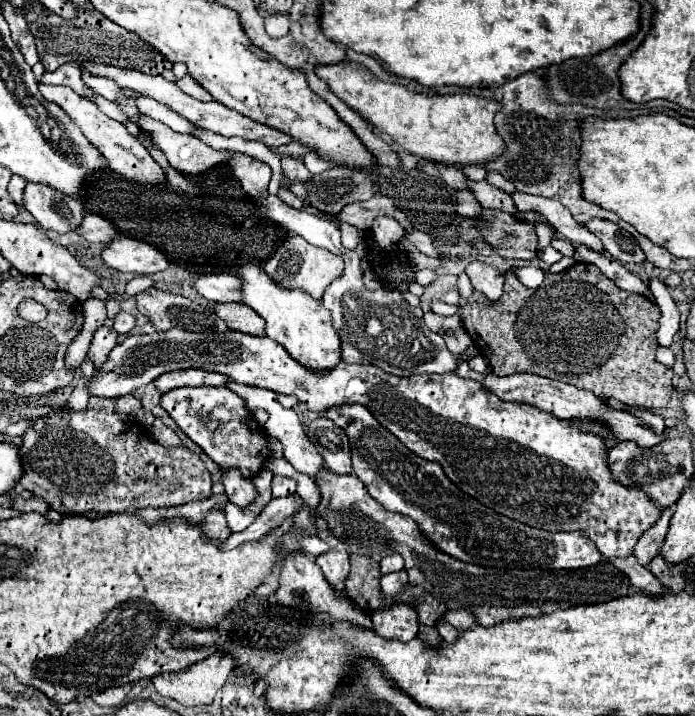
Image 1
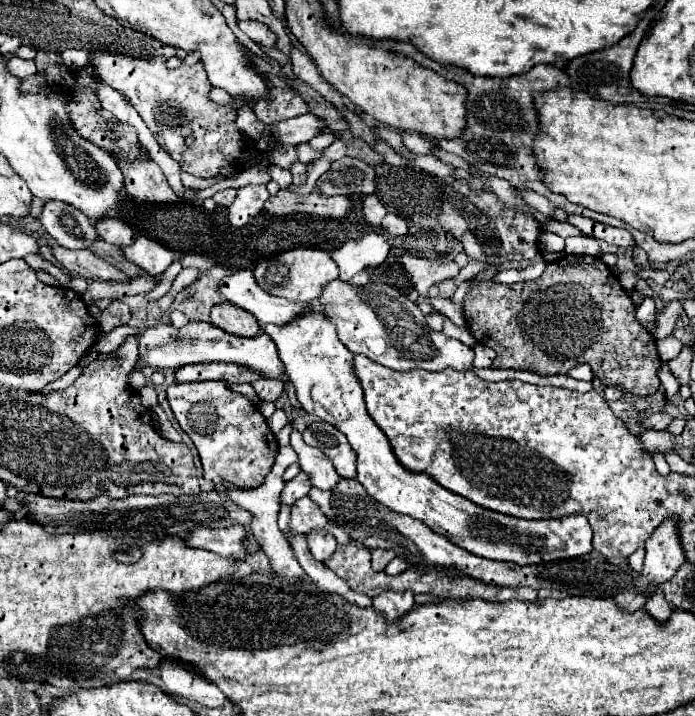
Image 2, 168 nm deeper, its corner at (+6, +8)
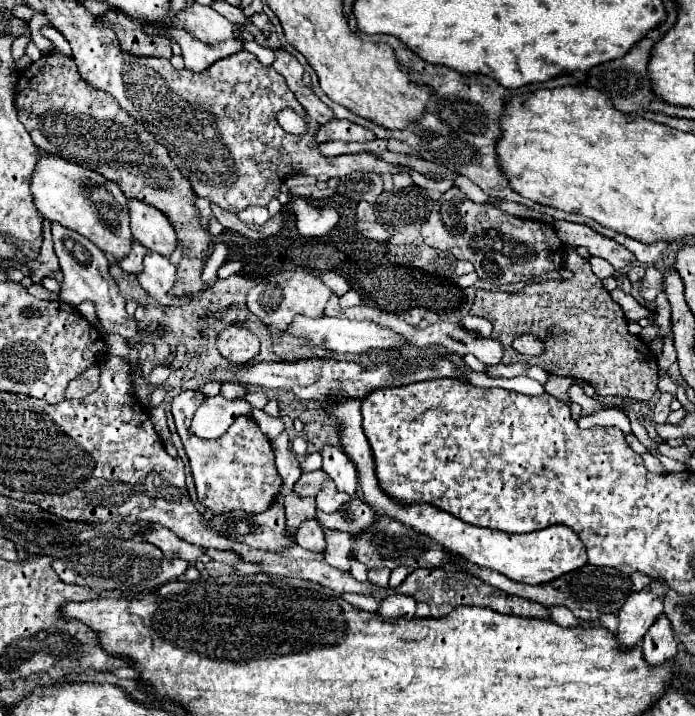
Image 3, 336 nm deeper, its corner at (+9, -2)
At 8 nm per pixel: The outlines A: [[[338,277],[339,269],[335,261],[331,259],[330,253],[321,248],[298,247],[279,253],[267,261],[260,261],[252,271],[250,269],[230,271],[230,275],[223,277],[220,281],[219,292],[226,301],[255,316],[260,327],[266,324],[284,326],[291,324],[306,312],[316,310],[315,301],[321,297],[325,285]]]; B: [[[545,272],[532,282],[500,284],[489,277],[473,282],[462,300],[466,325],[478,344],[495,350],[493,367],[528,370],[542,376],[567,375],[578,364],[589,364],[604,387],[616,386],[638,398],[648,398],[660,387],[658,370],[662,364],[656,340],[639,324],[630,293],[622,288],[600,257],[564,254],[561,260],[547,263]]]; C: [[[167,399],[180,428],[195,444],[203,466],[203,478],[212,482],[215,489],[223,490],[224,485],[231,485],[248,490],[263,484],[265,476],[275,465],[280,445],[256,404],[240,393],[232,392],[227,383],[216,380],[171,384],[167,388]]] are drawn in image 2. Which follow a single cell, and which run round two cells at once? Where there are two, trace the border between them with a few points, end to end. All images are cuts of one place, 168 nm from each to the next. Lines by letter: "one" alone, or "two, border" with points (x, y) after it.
A: two, border (252, 270), (254, 280), (269, 294), (314, 304)
B: one
C: one

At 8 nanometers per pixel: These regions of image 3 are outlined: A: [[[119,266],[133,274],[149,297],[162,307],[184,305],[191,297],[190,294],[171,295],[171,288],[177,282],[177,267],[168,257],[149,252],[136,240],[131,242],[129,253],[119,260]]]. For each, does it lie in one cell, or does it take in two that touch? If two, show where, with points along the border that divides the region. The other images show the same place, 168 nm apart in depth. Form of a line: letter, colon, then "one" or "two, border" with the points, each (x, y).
A: two, border (149, 253), (143, 256), (142, 266), (134, 275)

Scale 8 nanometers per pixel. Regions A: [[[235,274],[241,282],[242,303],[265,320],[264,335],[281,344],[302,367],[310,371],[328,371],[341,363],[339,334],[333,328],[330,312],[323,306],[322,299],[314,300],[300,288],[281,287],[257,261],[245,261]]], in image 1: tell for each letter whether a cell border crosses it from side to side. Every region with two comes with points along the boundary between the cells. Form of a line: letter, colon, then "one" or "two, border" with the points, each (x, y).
A: one

